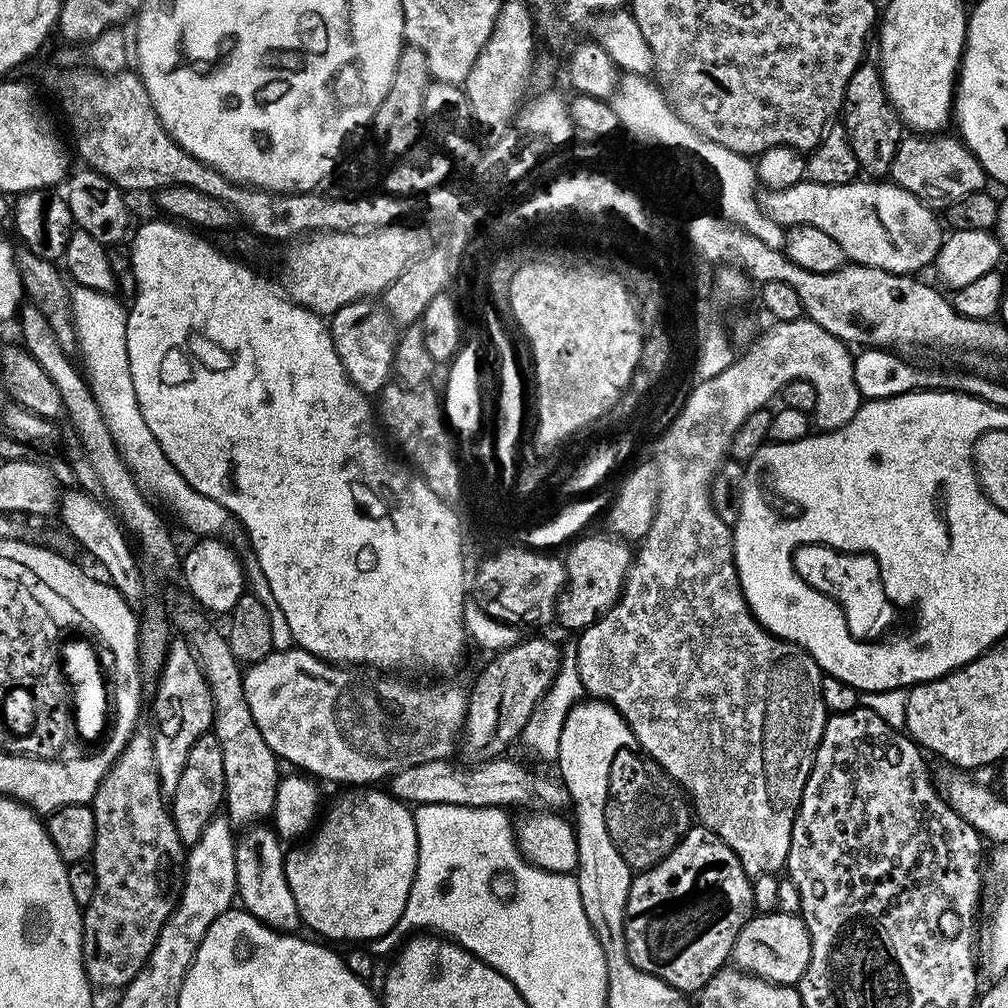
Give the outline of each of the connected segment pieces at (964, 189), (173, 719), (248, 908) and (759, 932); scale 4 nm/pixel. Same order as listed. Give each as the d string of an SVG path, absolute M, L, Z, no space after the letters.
M908 134L903 137L894 154L890 173L891 183L902 190L914 194L927 208L943 210L954 206L958 198L966 194L985 191L990 177L978 162L978 158L968 149L963 140L949 134Z
M176 638L171 641L168 649L168 657L164 663L164 669L160 672L160 679L154 686L156 693L151 693L150 708L152 704L152 741L154 742L154 762L160 779L160 789L165 798L170 798L174 790L178 790L178 778L182 778L182 769L186 766L186 754L190 754L190 746L198 742L198 738L209 735L212 727L212 695L208 689L208 683L204 677L204 671L200 669L200 663L192 655L192 649L187 640Z
M248 826L236 836L236 895L243 911L249 912L258 922L281 934L301 931L302 921L294 894L290 894L290 882L286 882L284 857L286 848L275 831L268 826Z
M762 912L747 920L732 947L731 963L745 974L769 980L771 984L799 985L802 974L810 962L810 934L804 920L797 913Z

